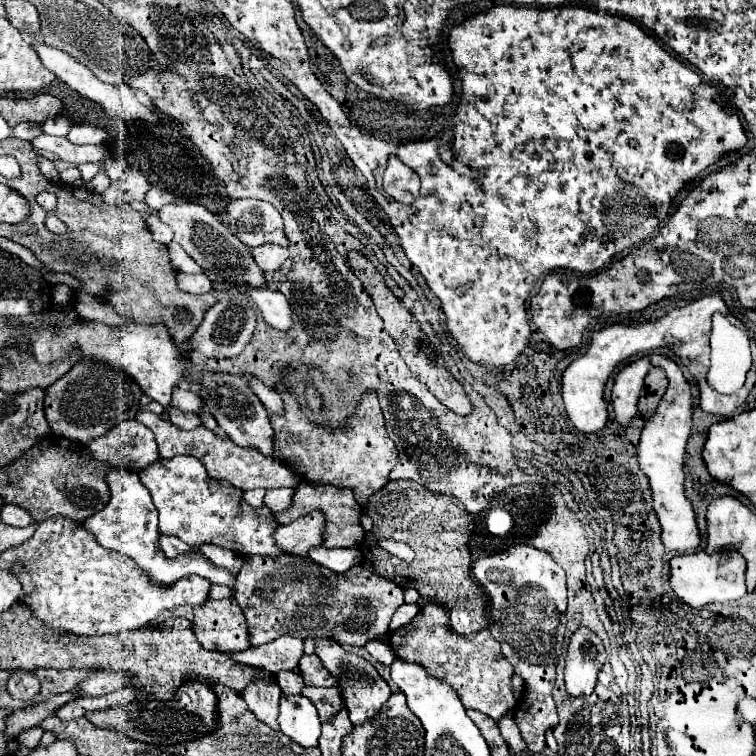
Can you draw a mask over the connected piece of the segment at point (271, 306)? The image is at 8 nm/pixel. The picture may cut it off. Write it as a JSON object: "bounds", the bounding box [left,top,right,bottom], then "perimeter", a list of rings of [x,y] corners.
{"bounds":[236,287,290,329],"perimeter":[[[236,287],[238,291],[250,291],[250,299],[256,305],[262,305],[262,317],[268,325],[274,325],[276,329],[290,329],[290,303],[280,291],[274,291],[270,287]]]}

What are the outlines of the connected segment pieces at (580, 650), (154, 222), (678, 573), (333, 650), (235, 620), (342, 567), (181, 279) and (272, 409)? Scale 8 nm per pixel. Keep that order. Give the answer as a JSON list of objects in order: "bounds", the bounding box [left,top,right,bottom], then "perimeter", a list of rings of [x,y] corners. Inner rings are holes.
[{"bounds":[564,627,606,697],"perimeter":[[[580,627],[572,637],[566,653],[564,681],[572,697],[588,697],[594,691],[598,671],[602,669],[606,651],[602,641],[586,627]]]},{"bounds":[148,213,172,245],"perimeter":[[[152,213],[152,217],[148,219],[148,229],[154,235],[154,241],[168,245],[172,241],[172,231],[168,231],[168,225],[164,225],[156,213]]]},{"bounds":[668,551,746,609],"perimeter":[[[696,551],[696,553],[686,553],[686,555],[676,555],[670,559],[668,581],[670,581],[672,591],[684,605],[700,609],[716,601],[730,601],[730,599],[746,597],[744,571],[746,571],[746,563],[744,563],[744,557],[738,555],[738,551],[716,553],[716,555]]]},{"bounds":[316,639,392,723],"perimeter":[[[318,639],[316,655],[322,659],[322,665],[338,679],[344,707],[348,709],[348,717],[352,723],[362,723],[362,721],[374,717],[380,711],[380,707],[388,701],[388,697],[392,695],[388,683],[378,675],[378,671],[372,667],[372,663],[368,663],[366,659],[362,659],[358,655],[348,655],[340,645],[334,645],[326,639]]]},{"bounds":[192,599,248,651],"perimeter":[[[208,599],[204,605],[194,609],[192,631],[210,651],[244,651],[248,643],[248,625],[236,599],[214,601]]]},{"bounds":[308,547,362,573],"perimeter":[[[314,547],[312,551],[308,551],[308,557],[318,563],[324,565],[336,573],[344,573],[350,567],[358,565],[362,561],[362,555],[358,549],[326,549],[326,547]]]},{"bounds":[176,273,212,295],"perimeter":[[[178,273],[176,275],[176,281],[178,281],[178,287],[186,293],[194,293],[194,295],[200,295],[200,293],[208,293],[212,289],[212,283],[208,279],[208,275],[204,273],[198,273],[198,275],[190,275],[190,273]]]},{"bounds":[248,379,282,413],"perimeter":[[[248,379],[248,385],[250,385],[250,389],[256,393],[256,397],[262,401],[262,405],[266,407],[266,411],[268,413],[282,413],[282,399],[280,399],[280,395],[276,395],[276,391],[274,389],[270,389],[270,387],[264,387],[264,383],[258,383],[256,379]]]}]

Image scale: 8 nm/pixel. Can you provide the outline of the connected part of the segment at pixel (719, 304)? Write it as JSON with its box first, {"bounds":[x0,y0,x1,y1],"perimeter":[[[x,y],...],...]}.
{"bounds":[562,295,748,433],"perimeter":[[[712,295],[712,297],[702,297],[682,309],[672,309],[666,317],[654,321],[654,323],[642,323],[642,325],[608,325],[604,327],[602,331],[596,331],[592,333],[592,341],[590,341],[590,347],[588,351],[580,357],[580,359],[574,359],[566,371],[562,373],[562,399],[564,399],[564,407],[566,407],[566,413],[568,417],[572,419],[574,426],[584,433],[593,433],[601,430],[606,425],[606,419],[608,419],[608,411],[606,411],[606,401],[604,401],[604,383],[608,381],[610,373],[620,365],[624,363],[626,359],[630,359],[632,355],[636,353],[646,353],[646,351],[652,351],[652,349],[658,349],[658,347],[670,347],[678,357],[680,361],[688,367],[688,371],[694,375],[696,383],[698,383],[698,405],[702,411],[706,413],[712,413],[712,415],[722,415],[722,417],[730,417],[748,397],[748,393],[736,393],[736,395],[720,395],[716,391],[712,391],[712,387],[708,387],[708,381],[706,381],[706,363],[708,363],[708,337],[710,337],[710,317],[712,313],[716,311],[728,311],[722,297],[720,295]]]}

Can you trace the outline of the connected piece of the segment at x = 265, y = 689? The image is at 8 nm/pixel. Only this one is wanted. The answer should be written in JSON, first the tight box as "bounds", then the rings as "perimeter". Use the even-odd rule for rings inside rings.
{"bounds":[242,667,282,731],"perimeter":[[[256,667],[256,671],[258,671],[258,679],[244,689],[242,697],[248,705],[248,709],[256,715],[256,719],[260,719],[262,723],[266,723],[268,727],[278,731],[280,729],[278,701],[282,697],[282,691],[280,691],[276,680],[272,679],[273,675],[270,672],[262,668],[259,669],[259,667]]]}

